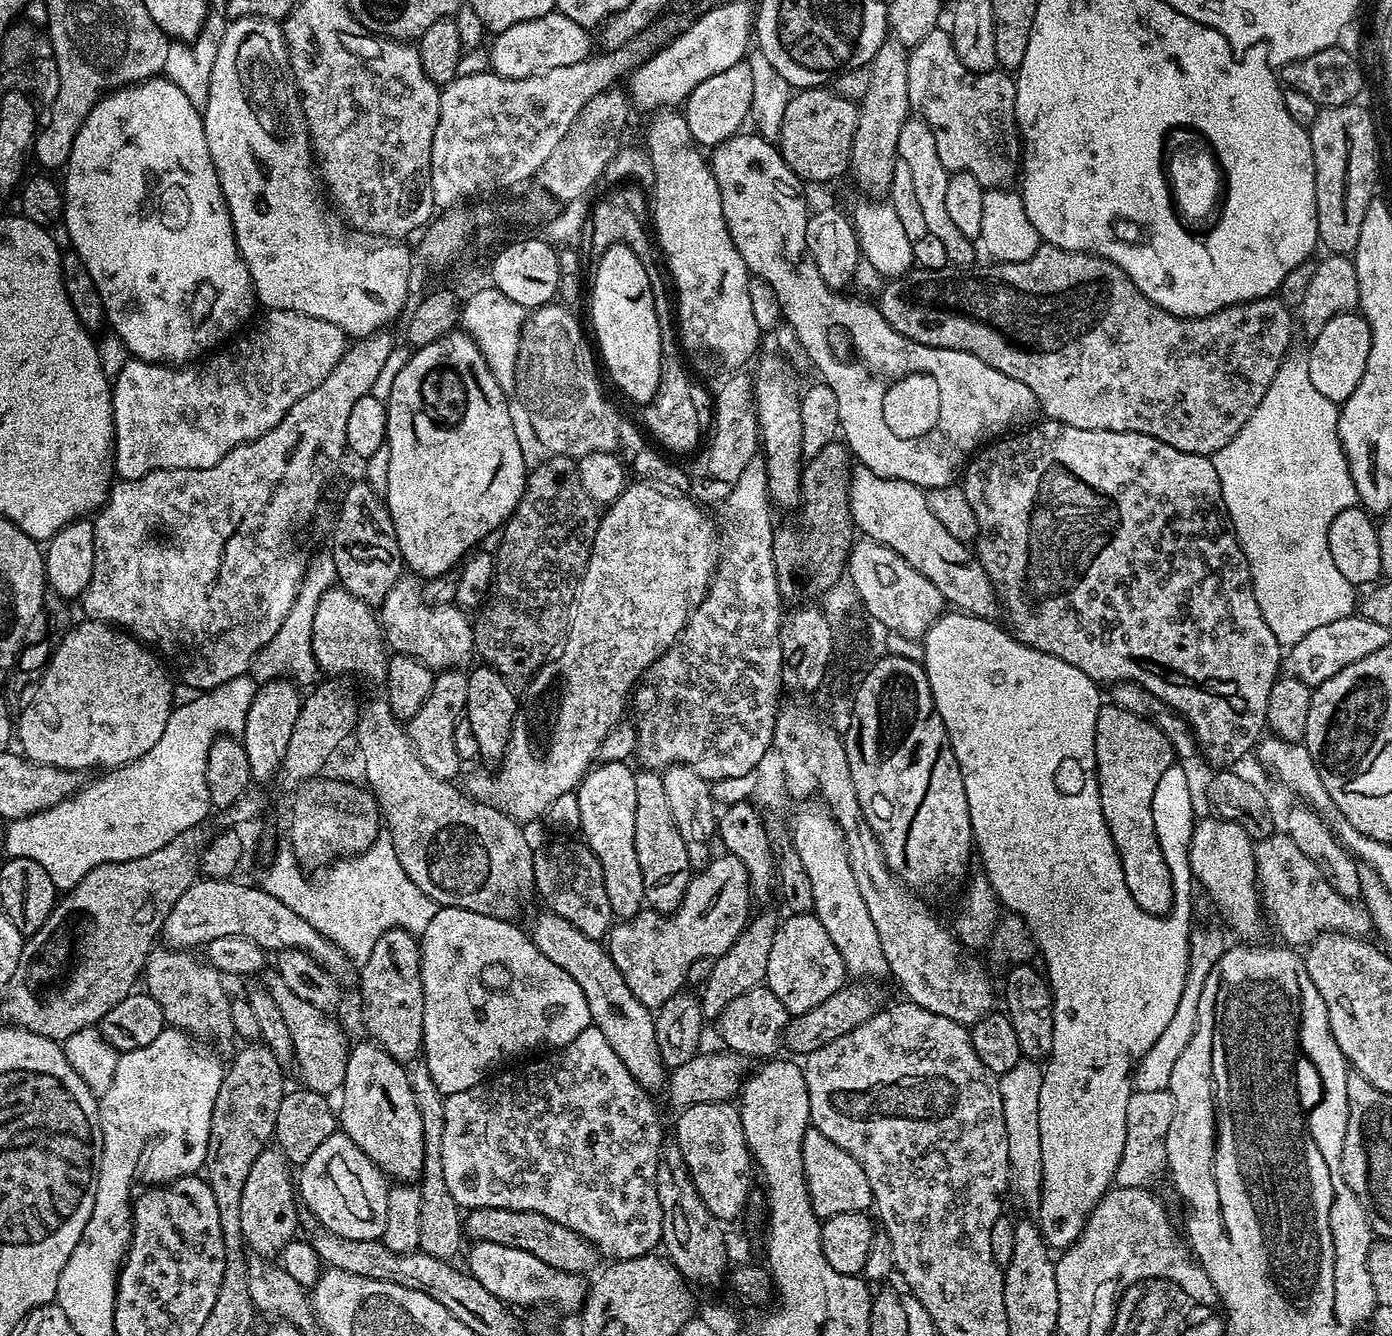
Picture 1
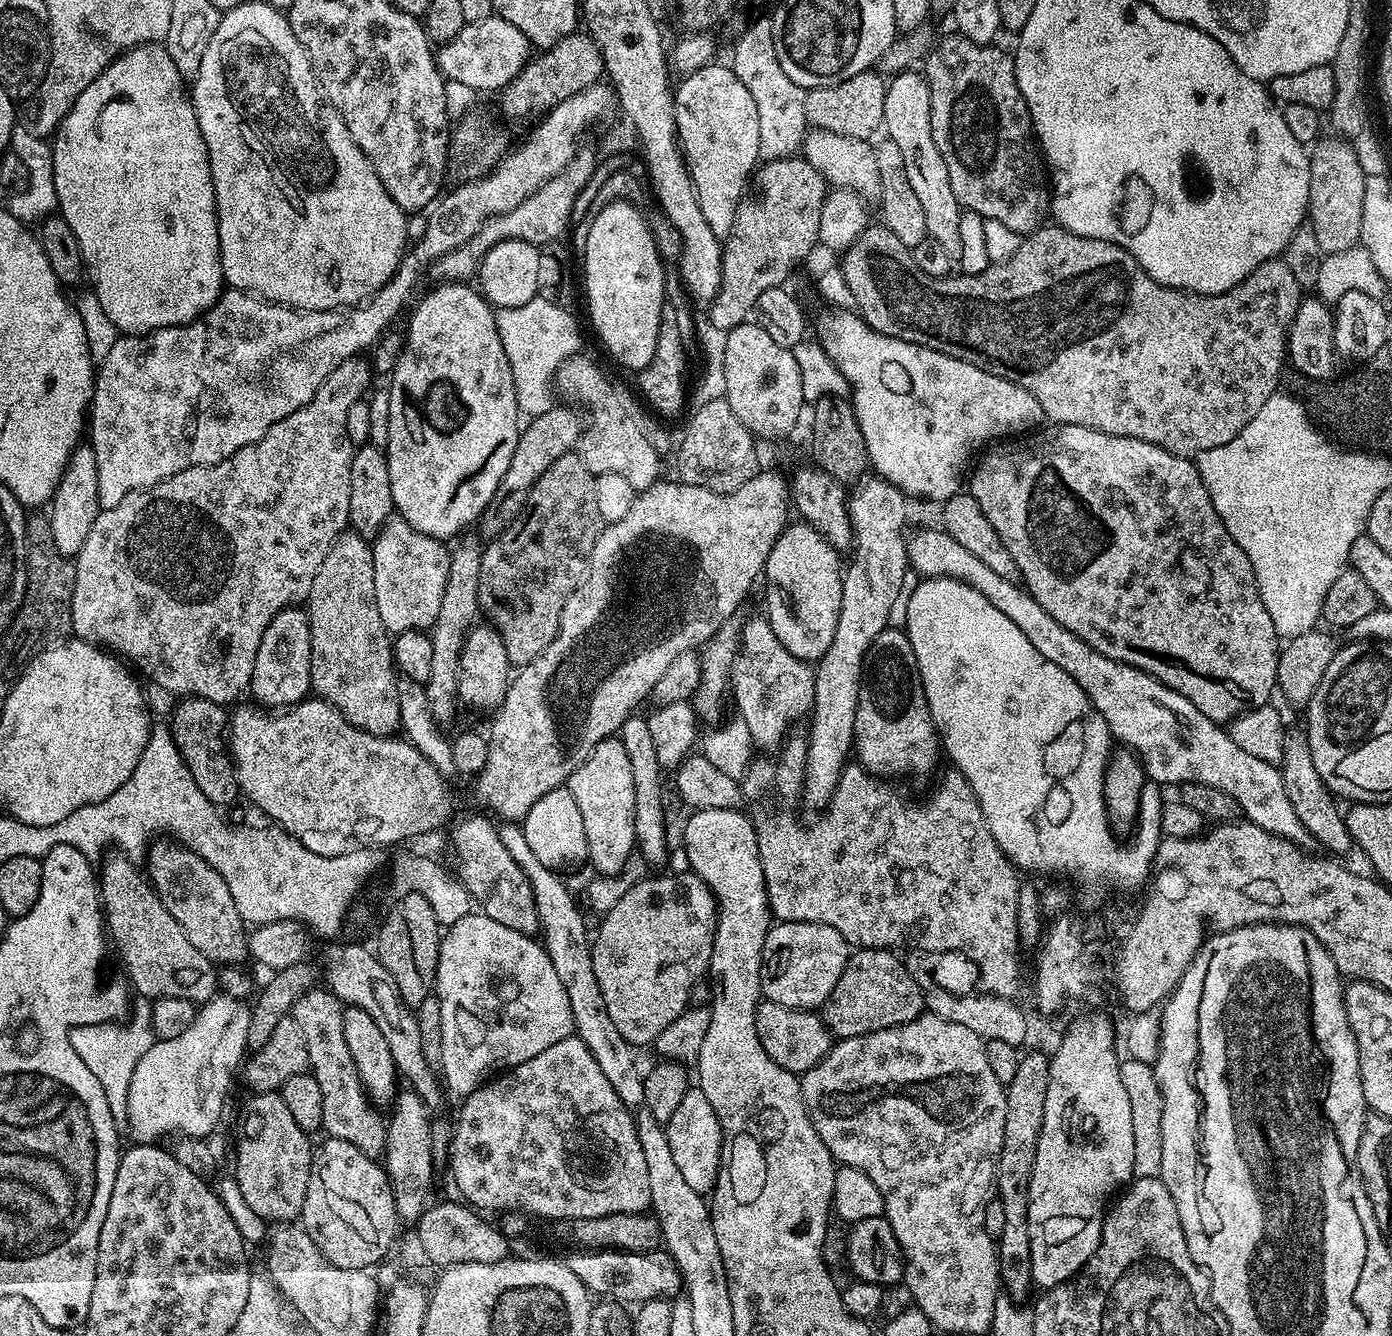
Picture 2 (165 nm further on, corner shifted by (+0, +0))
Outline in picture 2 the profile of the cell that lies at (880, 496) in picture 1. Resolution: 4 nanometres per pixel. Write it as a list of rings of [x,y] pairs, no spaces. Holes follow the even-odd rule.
[[[939,527],[936,528],[924,528],[921,532],[916,532],[913,536],[911,533],[907,537],[908,563],[911,571],[919,572],[924,578],[945,576],[951,580],[960,580],[963,584],[968,584],[974,590],[978,590],[978,594],[982,594],[982,598],[986,598],[991,605],[1002,610],[1002,614],[1006,614],[1006,618],[1010,618],[1010,622],[1014,622],[1014,626],[1018,626],[1018,630],[1022,630],[1022,634],[1026,634],[1030,646],[1034,646],[1034,650],[1038,650],[1038,654],[1042,654],[1042,658],[1046,658],[1046,662],[1054,662],[1054,666],[1066,670],[1066,674],[1070,674],[1070,678],[1074,678],[1074,682],[1078,682],[1078,686],[1082,686],[1082,690],[1090,698],[1090,702],[1098,710],[1098,714],[1102,714],[1102,718],[1108,723],[1108,730],[1113,737],[1119,743],[1121,740],[1124,743],[1121,745],[1125,749],[1131,750],[1139,756],[1149,781],[1157,780],[1160,784],[1176,784],[1175,786],[1186,784],[1214,786],[1218,790],[1230,794],[1230,798],[1234,798],[1238,802],[1241,813],[1252,824],[1262,826],[1270,834],[1286,838],[1291,844],[1308,846],[1313,843],[1312,835],[1308,833],[1306,826],[1302,826],[1302,818],[1298,818],[1298,814],[1294,814],[1294,806],[1290,806],[1290,798],[1286,798],[1284,778],[1277,765],[1262,762],[1262,758],[1254,758],[1254,754],[1240,749],[1235,744],[1234,738],[1230,738],[1228,731],[1210,718],[1206,718],[1206,714],[1202,714],[1202,710],[1198,710],[1198,706],[1194,706],[1194,702],[1190,702],[1190,698],[1182,698],[1182,694],[1170,690],[1170,686],[1158,682],[1153,676],[1134,666],[1123,664],[1114,658],[1106,658],[1106,654],[1098,654],[1098,650],[1094,650],[1089,644],[1082,642],[1082,638],[1078,638],[1078,634],[1070,634],[1070,630],[1066,630],[1066,626],[1062,626],[1062,622],[1054,622],[1054,618],[1050,618],[1050,614],[1046,614],[1046,610],[1042,610],[1042,606],[1038,606],[1038,602],[1034,602],[1034,598],[1027,588],[1013,580],[1007,580],[994,574],[994,570],[990,570],[990,566],[985,566],[981,560],[974,558],[974,554],[970,554],[970,550],[958,546],[958,542],[954,542],[954,538],[950,538],[948,532]]]

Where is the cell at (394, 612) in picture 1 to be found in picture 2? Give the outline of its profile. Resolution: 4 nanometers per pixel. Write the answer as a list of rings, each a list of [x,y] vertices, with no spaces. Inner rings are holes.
[[[393,514],[388,517],[385,524],[380,527],[380,531],[376,533],[371,541],[372,545],[372,561],[374,562],[374,598],[378,598],[378,614],[382,614],[382,622],[388,628],[389,633],[395,634],[405,632],[411,628],[419,628],[421,630],[431,629],[435,620],[438,618],[438,612],[442,605],[443,590],[446,588],[447,575],[450,574],[450,548],[445,541],[435,540],[432,536],[422,534],[418,530],[414,530],[414,526],[410,526],[410,522],[406,522],[399,514]]]

